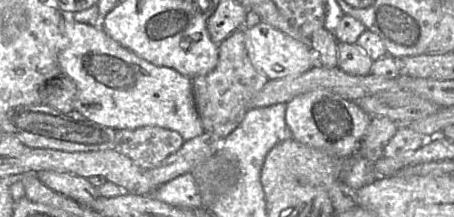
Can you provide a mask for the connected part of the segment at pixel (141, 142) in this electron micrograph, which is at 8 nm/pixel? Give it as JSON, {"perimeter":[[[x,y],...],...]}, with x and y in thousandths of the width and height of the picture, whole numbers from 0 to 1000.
{"perimeter":[[[346,581],[256,599],[256,696],[284,724],[304,770],[330,783],[390,700],[407,659],[383,604]]]}

